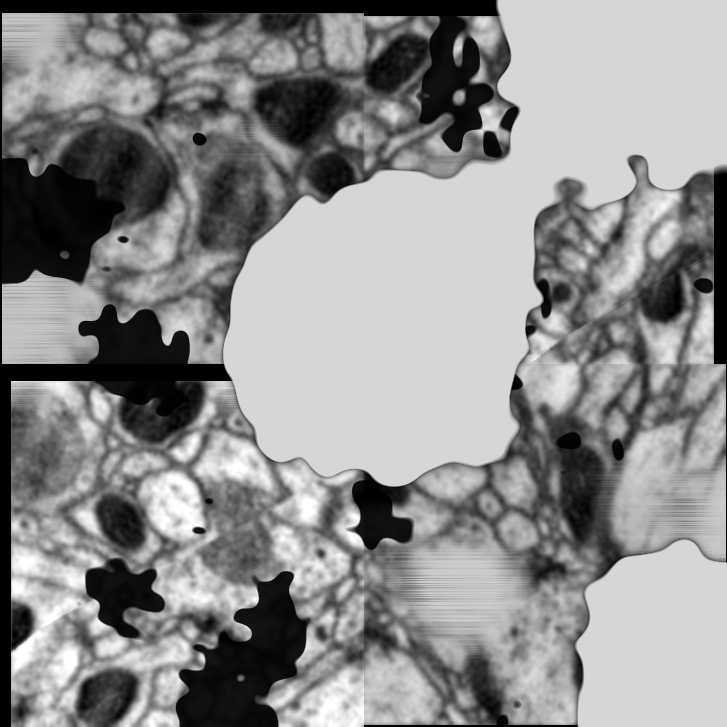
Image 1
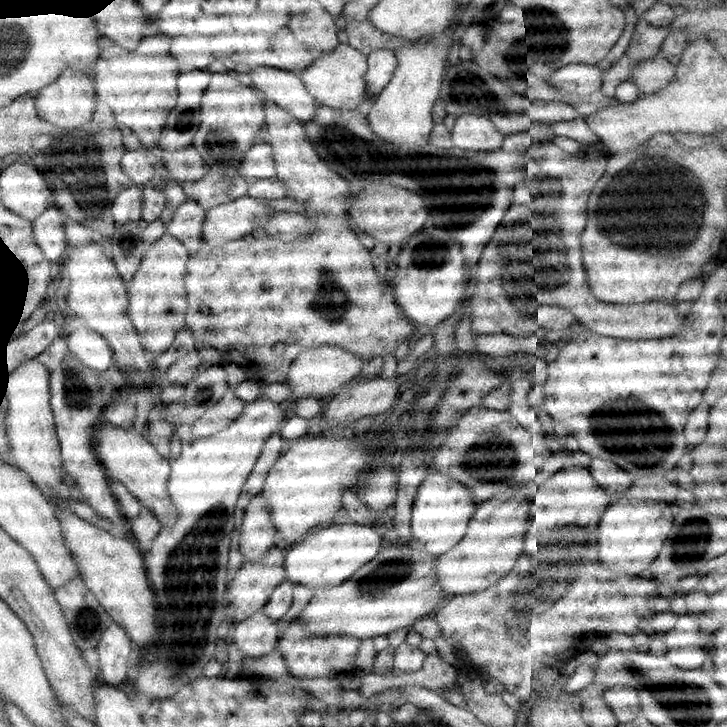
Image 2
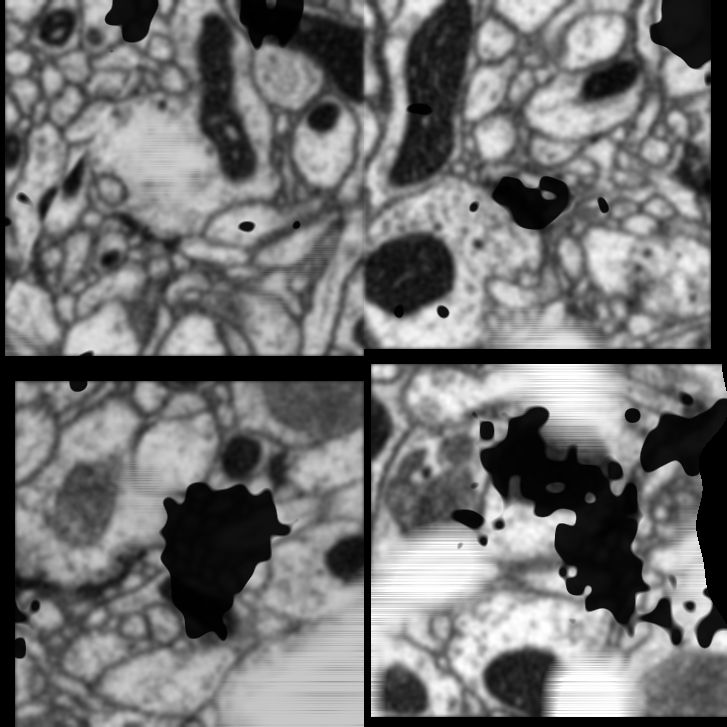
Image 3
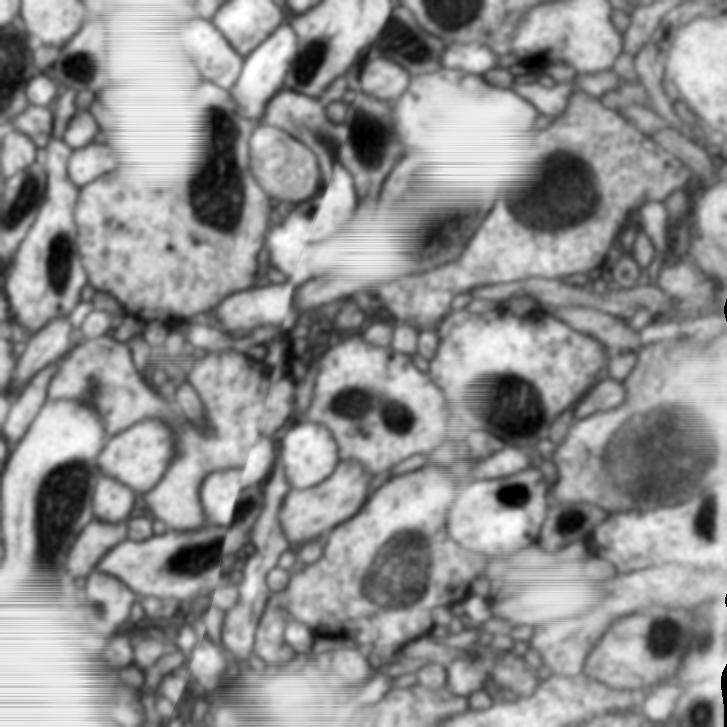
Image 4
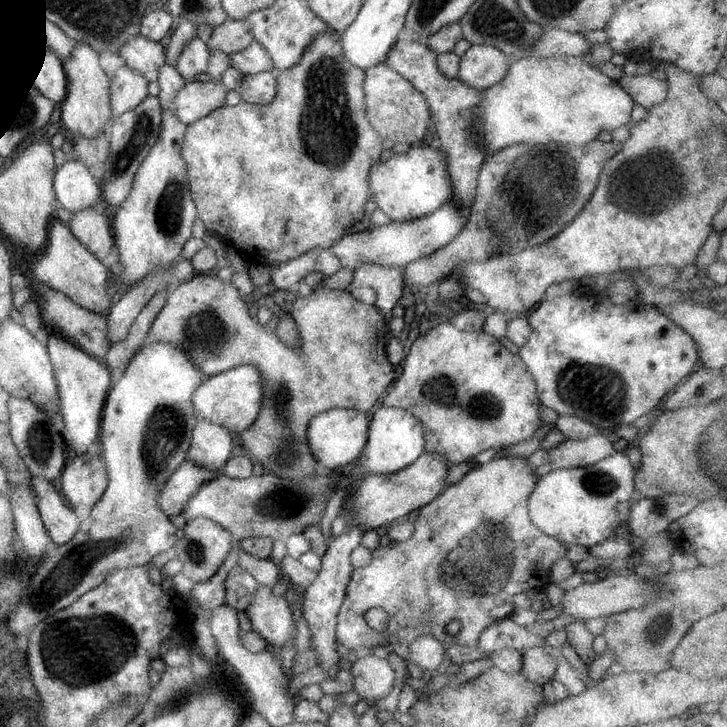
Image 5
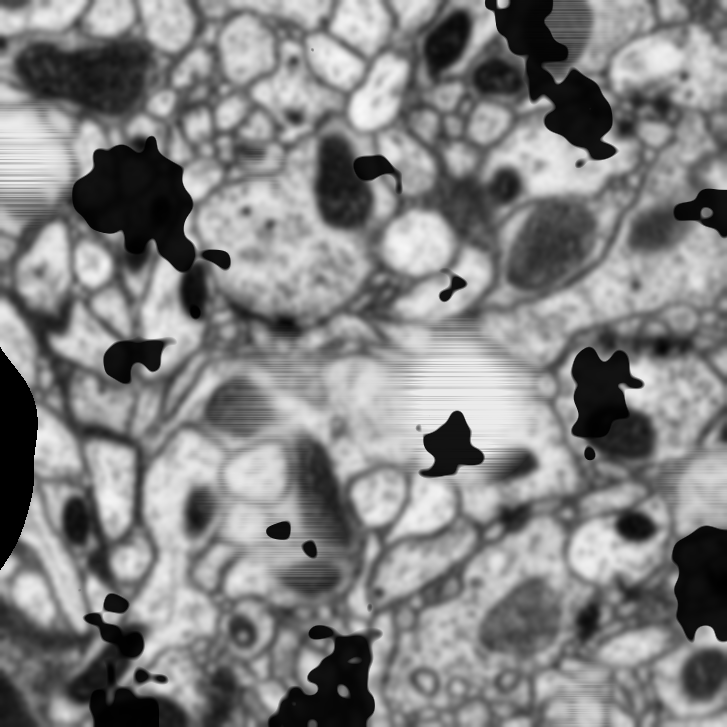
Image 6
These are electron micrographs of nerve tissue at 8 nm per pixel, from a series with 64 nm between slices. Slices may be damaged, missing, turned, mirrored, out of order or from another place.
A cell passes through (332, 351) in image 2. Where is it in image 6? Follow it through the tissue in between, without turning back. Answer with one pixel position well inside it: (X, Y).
(430, 301)

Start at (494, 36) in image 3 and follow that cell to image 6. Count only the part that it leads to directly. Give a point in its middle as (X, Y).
(247, 524)

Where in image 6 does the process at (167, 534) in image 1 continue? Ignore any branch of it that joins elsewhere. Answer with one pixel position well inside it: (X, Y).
(620, 550)

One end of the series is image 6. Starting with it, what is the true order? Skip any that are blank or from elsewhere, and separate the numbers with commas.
6, 5, 4, 3, 2, 1

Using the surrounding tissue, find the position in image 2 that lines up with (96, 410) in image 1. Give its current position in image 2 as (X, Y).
(701, 432)

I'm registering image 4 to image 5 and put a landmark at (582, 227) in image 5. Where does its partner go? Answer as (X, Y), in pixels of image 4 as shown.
(483, 238)

